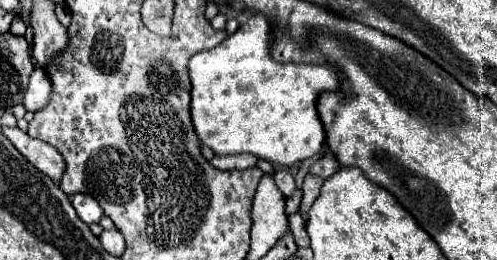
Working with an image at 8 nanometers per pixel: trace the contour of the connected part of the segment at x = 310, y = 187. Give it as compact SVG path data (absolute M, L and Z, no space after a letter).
M310 174L304 178L304 186L302 186L302 192L304 192L304 196L302 196L300 210L298 210L298 212L300 212L300 216L304 218L304 224L308 222L308 210L312 208L314 200L318 198L322 184L324 184L324 180L322 180L322 178L314 178L314 176L310 176Z

